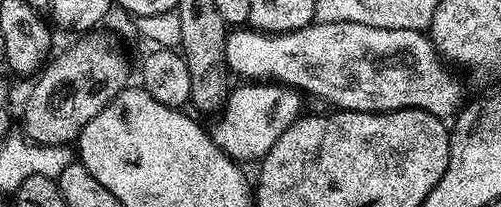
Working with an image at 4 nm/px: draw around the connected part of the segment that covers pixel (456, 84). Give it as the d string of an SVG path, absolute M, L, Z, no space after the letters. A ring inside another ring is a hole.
M313 21L308 27L280 34L265 34L255 29L236 29L224 43L224 61L227 70L233 76L241 75L241 80L271 81L285 87L295 87L305 96L317 95L318 98L333 103L331 106L341 111L418 109L447 120L455 116L466 103L463 81L451 71L453 68L436 50L431 38L425 32L414 29L378 29L374 25L358 25L350 21Z

